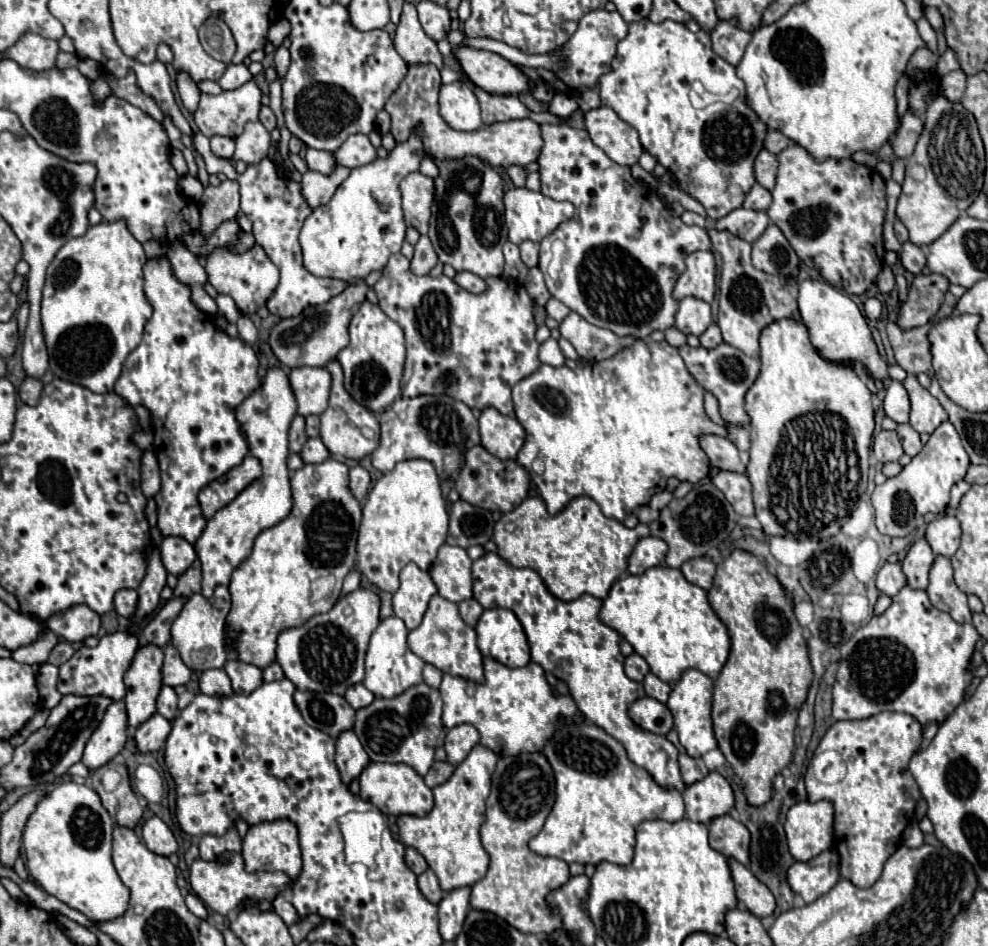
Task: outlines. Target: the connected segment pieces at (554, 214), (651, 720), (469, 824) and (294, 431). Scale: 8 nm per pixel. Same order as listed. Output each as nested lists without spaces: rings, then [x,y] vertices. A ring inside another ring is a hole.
[[[515,187],[515,189],[509,189],[505,193],[505,223],[509,229],[509,241],[511,243],[519,245],[525,239],[541,241],[543,237],[553,233],[553,229],[557,229],[557,225],[561,221],[567,221],[571,215],[573,215],[573,205],[569,205],[567,201],[549,199],[543,193],[529,191],[525,187],[521,187],[521,189]]]
[[[643,697],[637,699],[629,707],[629,717],[643,729],[657,733],[657,735],[667,735],[673,729],[673,715],[669,713],[665,703],[659,703],[653,697]]]
[[[477,743],[465,761],[457,765],[453,775],[443,785],[435,787],[435,807],[429,815],[401,815],[397,819],[399,841],[405,847],[415,847],[425,857],[429,867],[435,871],[443,891],[473,885],[487,873],[489,855],[481,845],[479,827],[485,819],[485,799],[489,797],[495,763],[497,755]]]
[[[297,415],[291,423],[291,429],[289,429],[289,451],[291,453],[299,453],[301,447],[305,445],[307,441],[307,433],[305,433],[305,419],[301,415]]]

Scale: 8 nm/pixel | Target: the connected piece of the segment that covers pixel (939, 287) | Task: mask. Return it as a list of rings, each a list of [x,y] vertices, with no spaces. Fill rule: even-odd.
[[[937,273],[917,275],[909,287],[909,297],[899,309],[897,325],[911,329],[915,325],[927,325],[937,315],[943,297],[949,289],[949,279]]]

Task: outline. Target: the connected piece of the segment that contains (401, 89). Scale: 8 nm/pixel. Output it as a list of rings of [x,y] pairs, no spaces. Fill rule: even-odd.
[[[411,65],[405,81],[397,87],[397,91],[389,97],[385,103],[385,111],[391,115],[391,133],[397,141],[405,141],[409,133],[421,123],[423,125],[423,147],[429,157],[465,157],[465,155],[477,155],[483,161],[487,161],[493,167],[509,167],[509,165],[527,165],[537,161],[541,147],[543,147],[543,137],[539,123],[531,119],[515,119],[515,121],[503,121],[503,123],[493,123],[487,125],[485,129],[479,131],[457,131],[449,127],[441,115],[439,115],[439,87],[441,87],[441,77],[439,69],[433,65]]]

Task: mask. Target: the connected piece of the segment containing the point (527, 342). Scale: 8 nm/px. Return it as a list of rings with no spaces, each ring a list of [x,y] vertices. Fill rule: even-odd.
[[[395,253],[389,259],[387,267],[383,269],[383,277],[373,285],[373,289],[377,293],[381,311],[397,321],[405,331],[407,359],[401,379],[403,397],[417,397],[425,393],[449,395],[475,409],[495,407],[499,413],[513,413],[513,385],[541,367],[537,357],[539,343],[535,341],[537,325],[533,321],[533,299],[521,283],[507,281],[505,277],[487,277],[485,283],[487,289],[475,295],[461,289],[445,275],[413,275],[409,269],[409,259],[405,259],[401,253]]]

